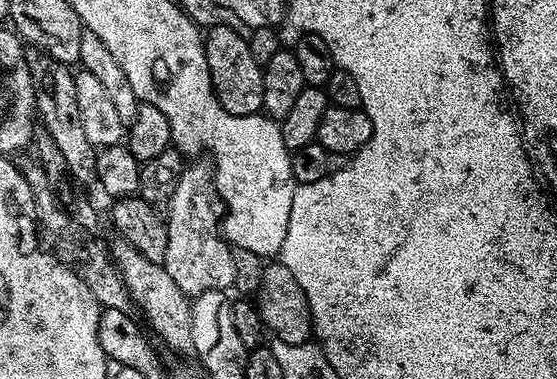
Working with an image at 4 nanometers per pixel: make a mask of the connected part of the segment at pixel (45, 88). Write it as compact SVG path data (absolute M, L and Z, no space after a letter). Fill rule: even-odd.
M29 48L27 55L32 82L36 84L36 112L39 124L48 132L50 139L54 139L58 151L62 151L62 156L66 159L68 176L73 182L81 186L90 183L92 185L96 181L97 146L92 145L90 139L86 139L84 128L78 119L78 98L74 92L73 70L58 63L58 59L54 59L46 51L40 50L39 53L36 49L39 48Z

